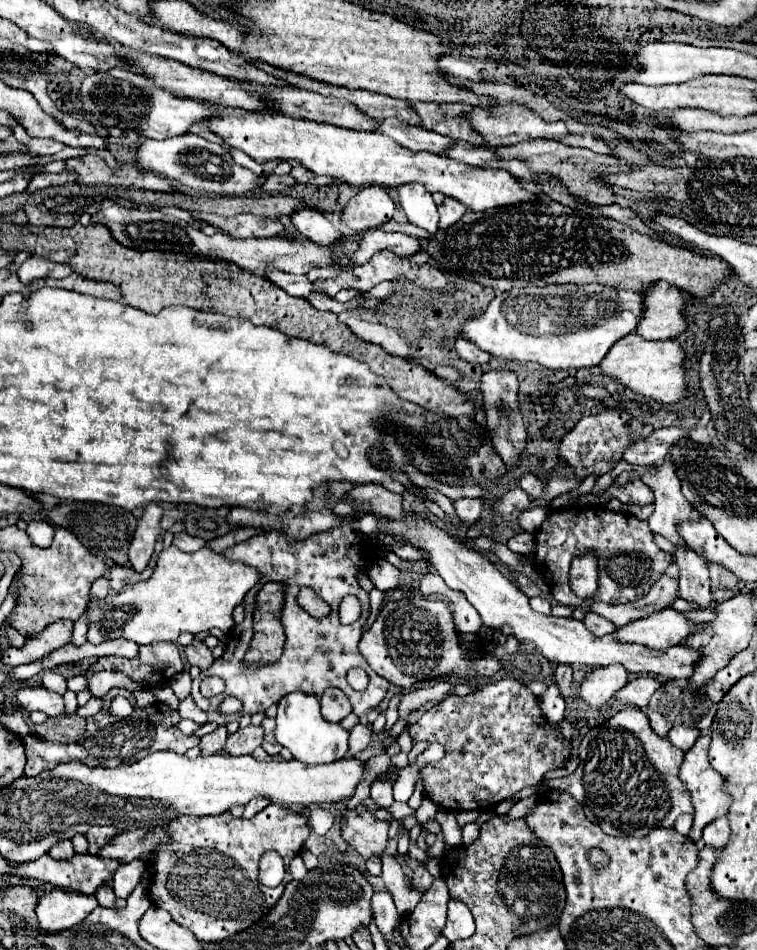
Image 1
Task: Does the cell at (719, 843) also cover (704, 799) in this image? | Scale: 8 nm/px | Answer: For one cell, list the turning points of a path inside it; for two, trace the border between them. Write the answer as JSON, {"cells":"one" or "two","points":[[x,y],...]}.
{"cells":"two","points":[[701,838],[703,829],[708,824],[711,824],[712,820],[727,815]]}

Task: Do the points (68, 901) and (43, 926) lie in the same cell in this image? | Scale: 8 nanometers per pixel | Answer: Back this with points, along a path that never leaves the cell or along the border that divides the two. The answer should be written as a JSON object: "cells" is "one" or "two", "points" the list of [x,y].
{"cells":"one","points":[[55,915]]}

